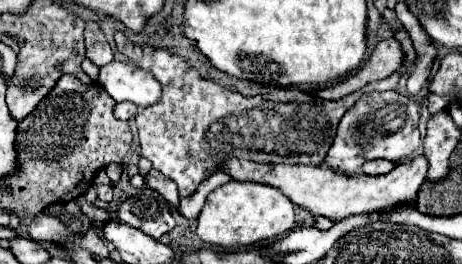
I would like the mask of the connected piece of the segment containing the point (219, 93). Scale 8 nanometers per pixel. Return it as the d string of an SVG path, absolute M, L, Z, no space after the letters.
M115 32L115 44L119 52L123 52L129 60L133 60L139 68L149 70L163 86L163 98L159 104L151 108L143 108L137 118L137 130L141 140L141 154L151 160L153 168L159 170L163 176L171 178L179 186L181 196L189 196L195 188L227 158L249 158L253 162L287 162L287 164L313 164L319 166L323 156L327 154L329 146L335 138L335 128L349 108L347 98L339 100L339 104L313 102L307 92L299 92L299 88L275 88L267 94L257 96L243 96L235 90L223 88L211 80L203 80L199 72L179 56L169 54L167 50L151 50L151 46L133 44L127 40L123 32Z

